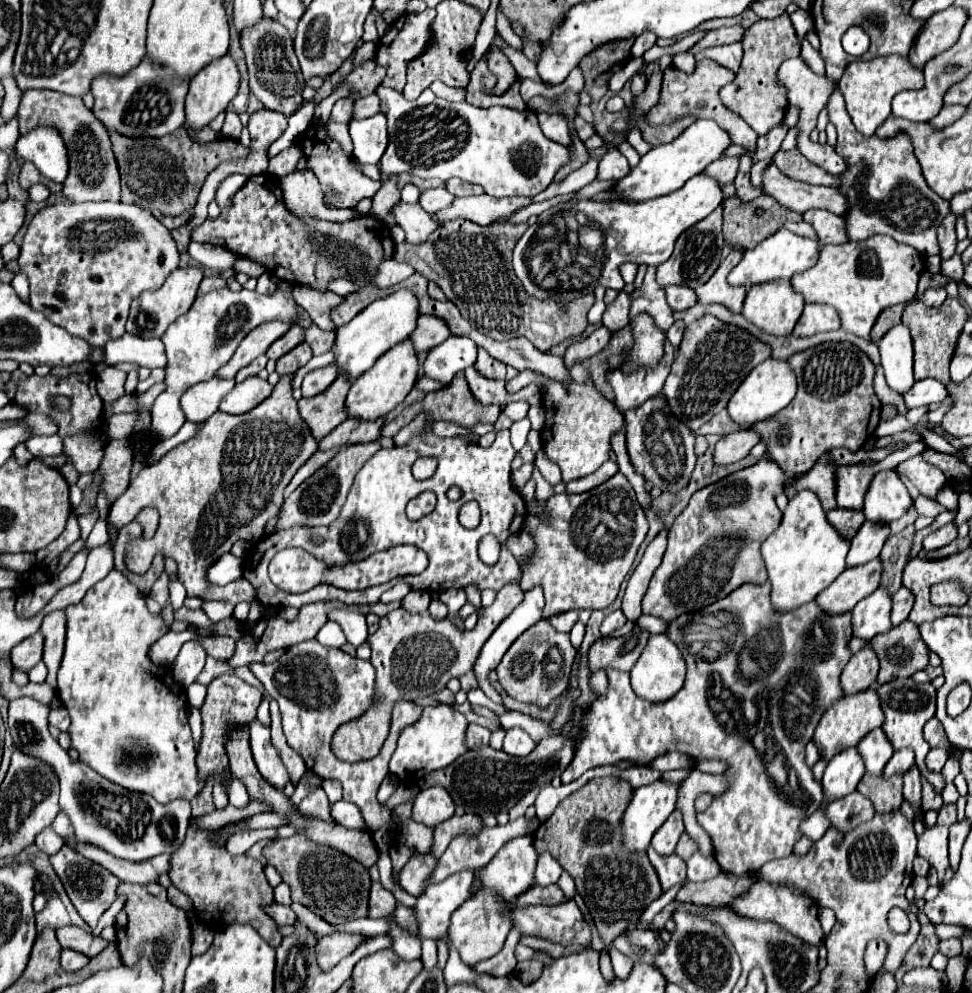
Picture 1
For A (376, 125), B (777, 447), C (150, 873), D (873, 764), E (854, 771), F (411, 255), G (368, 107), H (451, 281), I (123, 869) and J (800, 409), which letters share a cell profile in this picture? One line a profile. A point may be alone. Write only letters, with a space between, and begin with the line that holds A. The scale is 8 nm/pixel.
A
B J
C I
D
E
F H
G

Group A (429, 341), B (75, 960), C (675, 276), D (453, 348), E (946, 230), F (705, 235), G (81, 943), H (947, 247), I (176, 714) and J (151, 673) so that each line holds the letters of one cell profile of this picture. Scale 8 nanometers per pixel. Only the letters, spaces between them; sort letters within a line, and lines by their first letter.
A
B
C F
D
E H
G
I J

